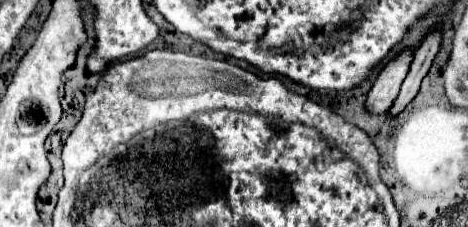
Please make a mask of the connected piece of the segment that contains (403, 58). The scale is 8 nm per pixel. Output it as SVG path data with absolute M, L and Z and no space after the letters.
M404 50L400 54L396 54L396 58L392 58L382 72L378 74L378 78L374 80L370 92L368 92L368 100L366 100L366 108L374 114L382 114L386 110L390 110L390 106L394 104L402 80L408 74L410 62L412 62L414 52L412 50Z

